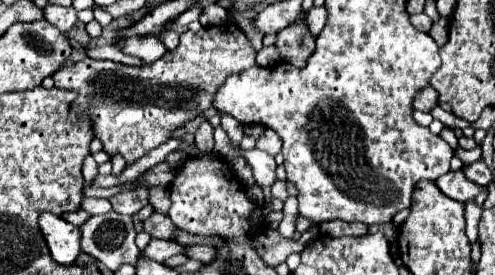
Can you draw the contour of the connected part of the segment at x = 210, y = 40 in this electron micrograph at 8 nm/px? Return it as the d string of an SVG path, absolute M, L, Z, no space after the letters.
M225 22L221 26L205 26L199 32L191 32L191 30L183 32L181 44L175 50L165 52L163 58L159 58L157 62L145 68L131 68L117 62L109 62L109 60L83 58L77 64L61 66L53 74L53 80L57 88L79 92L75 104L83 112L87 112L89 118L93 120L93 130L95 130L95 136L103 142L103 150L107 154L119 152L127 160L127 164L133 164L145 152L167 142L171 132L175 128L181 128L181 124L185 124L179 120L191 122L199 112L211 108L211 100L217 88L225 82L229 74L247 70L251 66L255 66L255 50L249 38L239 30L235 22Z

